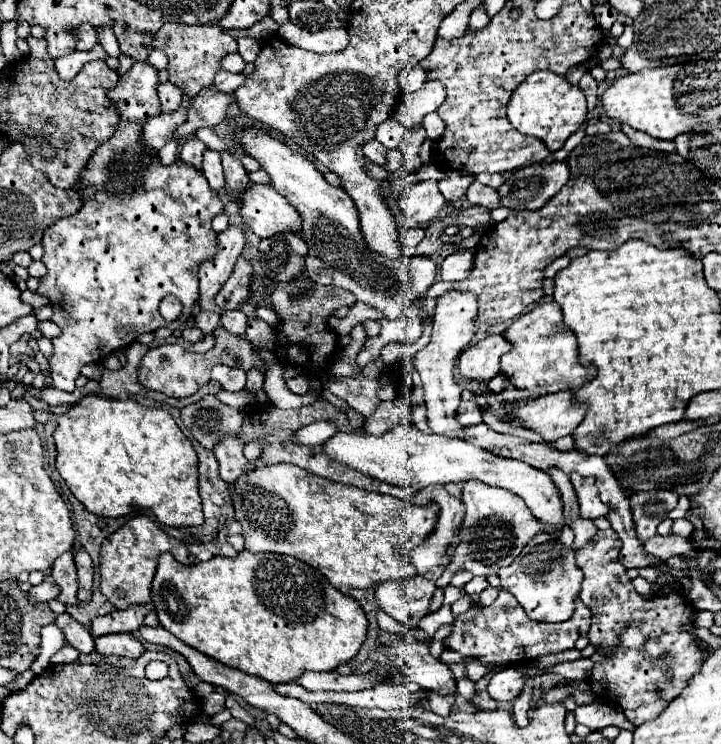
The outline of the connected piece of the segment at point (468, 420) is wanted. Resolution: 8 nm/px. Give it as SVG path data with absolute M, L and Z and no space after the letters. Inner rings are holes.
M462 403L460 409L458 409L458 421L462 425L477 425L482 422L482 413L478 409L476 403ZM464 409L470 409L470 412L464 411Z

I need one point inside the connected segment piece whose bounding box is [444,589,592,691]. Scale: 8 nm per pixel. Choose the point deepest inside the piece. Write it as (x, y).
(501, 635)

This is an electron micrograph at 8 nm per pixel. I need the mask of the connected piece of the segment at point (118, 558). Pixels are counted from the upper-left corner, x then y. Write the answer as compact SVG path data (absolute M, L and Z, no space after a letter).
M136 515L126 521L116 533L106 537L100 549L100 591L116 609L126 609L128 605L150 603L150 585L156 573L160 553L172 553L180 563L196 563L192 553L182 541L166 535L150 517Z

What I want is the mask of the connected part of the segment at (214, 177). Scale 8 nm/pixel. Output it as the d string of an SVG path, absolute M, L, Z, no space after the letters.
M208 149L204 153L204 169L202 169L204 177L208 179L212 191L220 191L224 187L224 173L222 173L222 165L220 165L220 153Z

